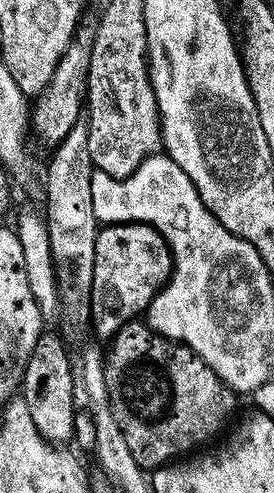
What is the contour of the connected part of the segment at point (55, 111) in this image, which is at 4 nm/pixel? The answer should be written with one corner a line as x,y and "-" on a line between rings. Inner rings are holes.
81,24
76,28
72,36
71,43
66,47
65,54
59,60
54,70
54,76
45,86
45,90
40,92
38,96
34,97
33,107
31,111
31,127
34,135
39,135
39,140
48,146
54,146
64,140
65,135
69,134
69,130
73,128
76,122
82,117
83,109
86,101
87,80
89,63
92,57
93,38
95,37
94,25

